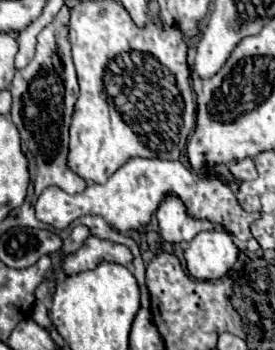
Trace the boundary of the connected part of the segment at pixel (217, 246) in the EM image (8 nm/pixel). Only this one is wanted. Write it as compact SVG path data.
M225 229L199 233L185 249L187 271L195 279L221 279L237 261L239 249Z

